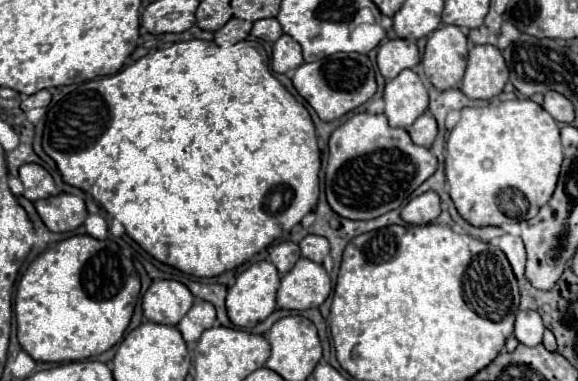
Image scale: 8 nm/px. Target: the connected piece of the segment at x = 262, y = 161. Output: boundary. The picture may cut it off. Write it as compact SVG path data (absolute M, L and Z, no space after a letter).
M200 39L174 43L166 49L158 49L150 55L144 55L142 59L138 59L136 63L128 65L112 77L100 77L98 81L92 79L80 85L52 89L52 103L46 115L48 117L42 147L46 155L50 155L56 161L64 183L90 193L104 207L104 211L112 219L118 219L124 225L126 233L154 259L158 259L160 263L168 263L170 267L194 277L216 277L240 267L242 263L250 261L256 253L280 239L282 233L290 233L290 229L298 225L302 217L308 215L318 203L320 151L316 143L314 123L304 105L298 103L270 73L268 55L264 47L254 39L246 39L230 47L218 47L214 41Z

